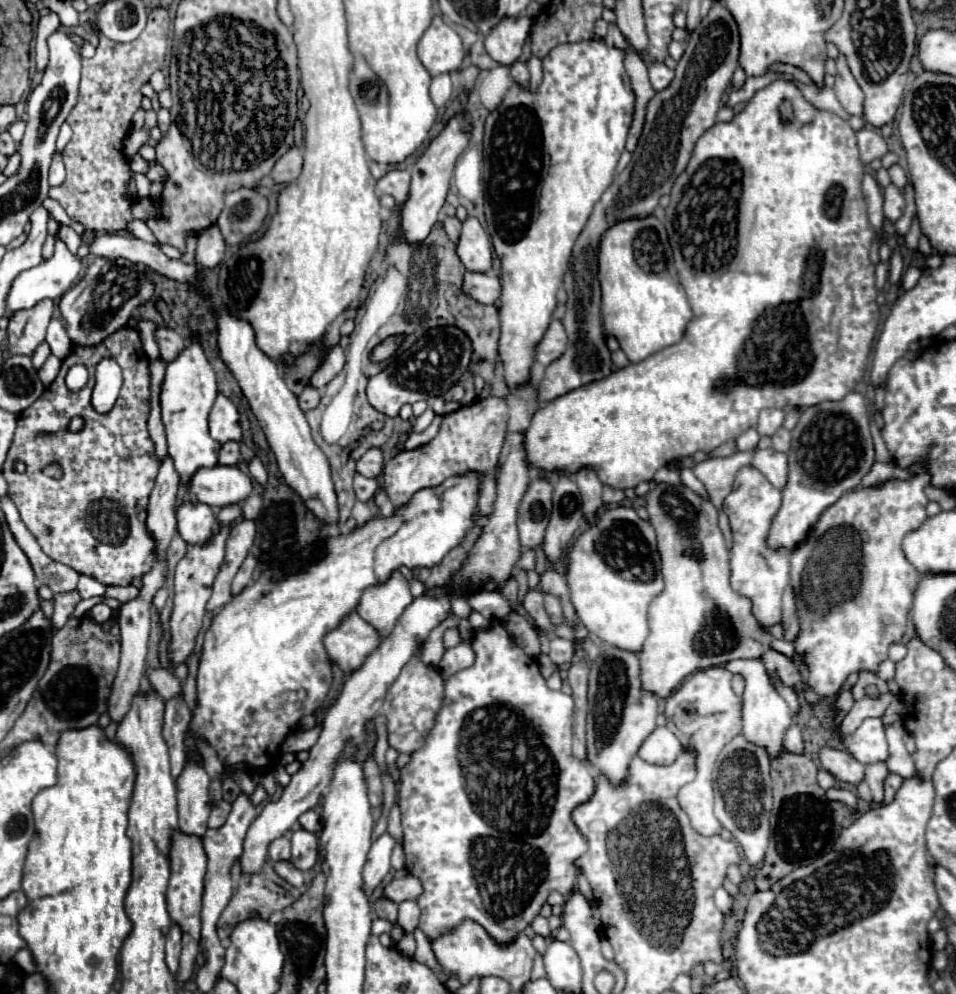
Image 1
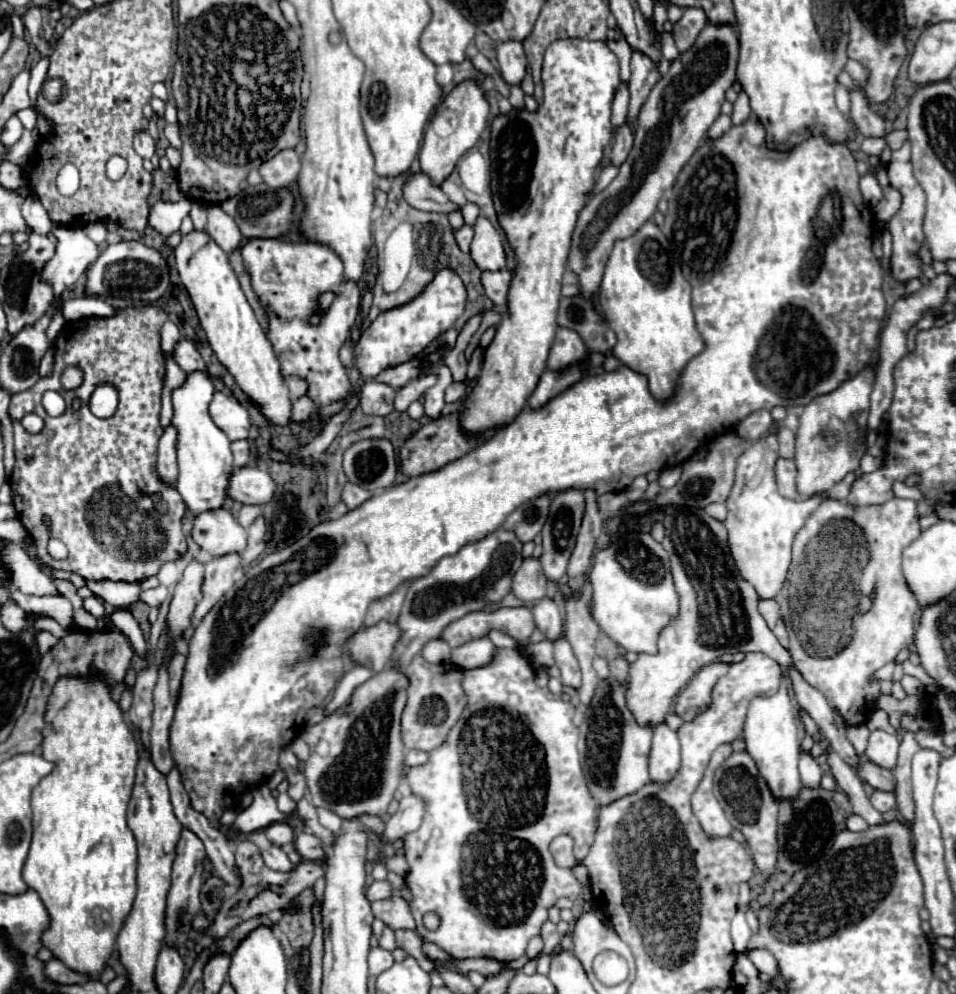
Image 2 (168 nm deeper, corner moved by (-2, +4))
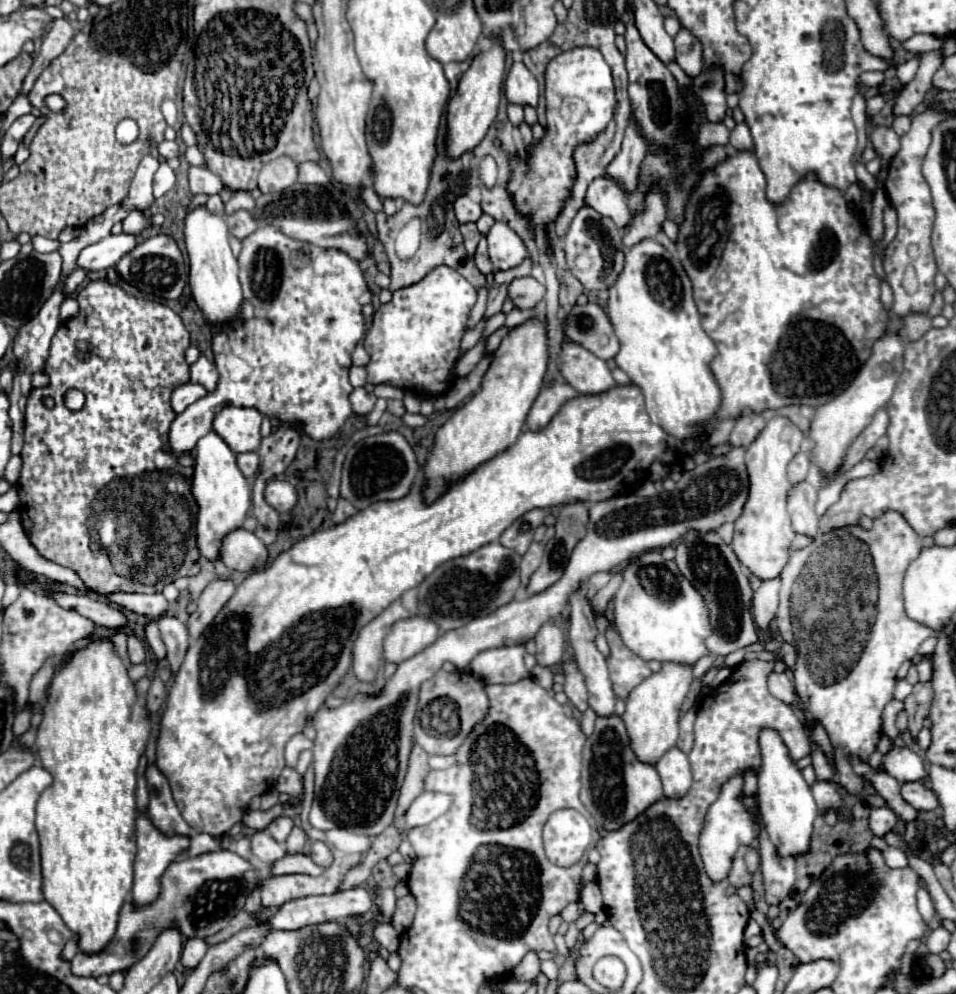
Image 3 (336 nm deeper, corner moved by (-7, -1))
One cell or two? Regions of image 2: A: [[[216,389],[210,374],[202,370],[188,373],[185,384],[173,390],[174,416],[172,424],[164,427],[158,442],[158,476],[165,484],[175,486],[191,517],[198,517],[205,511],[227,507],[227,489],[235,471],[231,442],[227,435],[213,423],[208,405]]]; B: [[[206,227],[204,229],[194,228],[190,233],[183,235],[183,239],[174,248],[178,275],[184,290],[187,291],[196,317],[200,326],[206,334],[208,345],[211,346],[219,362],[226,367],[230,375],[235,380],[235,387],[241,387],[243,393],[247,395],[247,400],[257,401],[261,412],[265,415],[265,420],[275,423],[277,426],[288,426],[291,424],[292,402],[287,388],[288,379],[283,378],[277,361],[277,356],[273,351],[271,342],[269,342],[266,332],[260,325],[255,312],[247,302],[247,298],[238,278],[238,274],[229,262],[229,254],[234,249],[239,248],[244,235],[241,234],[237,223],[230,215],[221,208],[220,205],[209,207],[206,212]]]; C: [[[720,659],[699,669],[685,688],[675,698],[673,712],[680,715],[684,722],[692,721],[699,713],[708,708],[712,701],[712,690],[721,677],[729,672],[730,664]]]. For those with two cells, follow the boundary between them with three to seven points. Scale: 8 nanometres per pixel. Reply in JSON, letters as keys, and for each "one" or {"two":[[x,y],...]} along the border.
{"A":{"two":[[172,423],[177,433],[177,478],[174,485]]},"B":{"two":[[205,229],[208,235],[228,255]]},"C":"one"}

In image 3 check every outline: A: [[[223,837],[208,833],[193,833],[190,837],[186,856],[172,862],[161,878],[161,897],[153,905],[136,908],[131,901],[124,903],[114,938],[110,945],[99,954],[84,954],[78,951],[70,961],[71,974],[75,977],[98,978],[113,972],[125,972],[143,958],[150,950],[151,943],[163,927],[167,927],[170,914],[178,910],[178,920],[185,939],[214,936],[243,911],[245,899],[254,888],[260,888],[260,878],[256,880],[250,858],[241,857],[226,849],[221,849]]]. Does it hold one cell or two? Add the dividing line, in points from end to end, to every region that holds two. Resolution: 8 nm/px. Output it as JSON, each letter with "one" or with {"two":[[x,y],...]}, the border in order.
{"A":{"two":[[220,849],[203,853],[186,856]]}}

